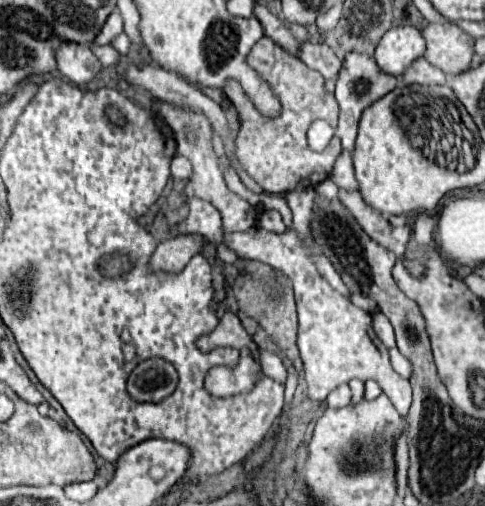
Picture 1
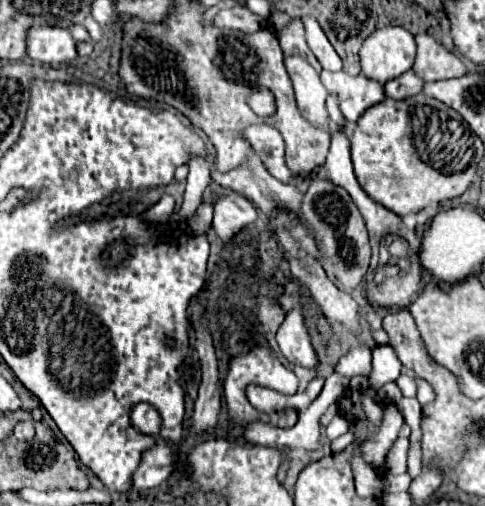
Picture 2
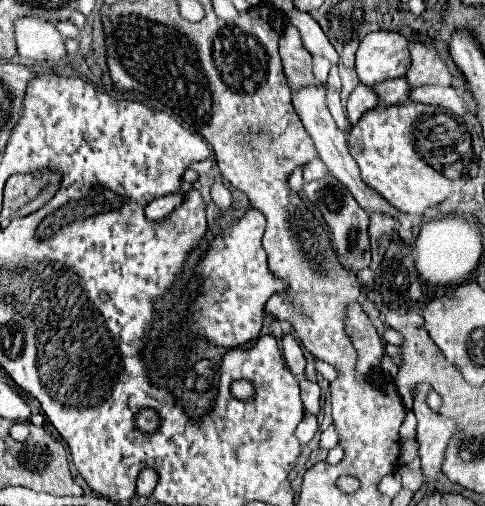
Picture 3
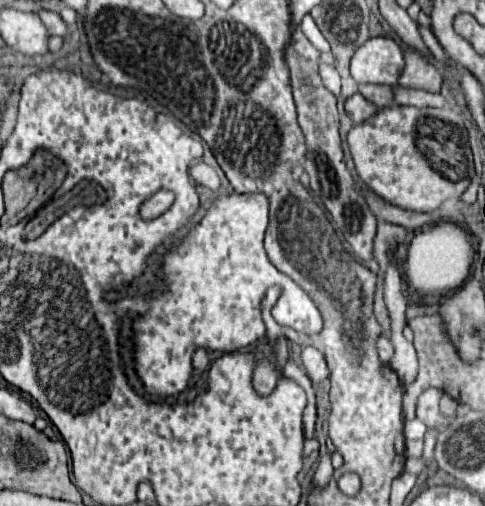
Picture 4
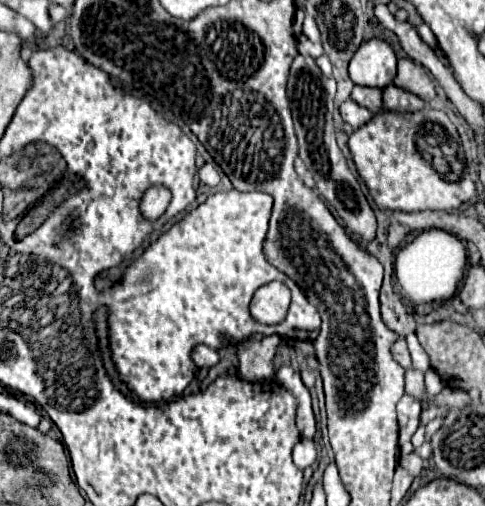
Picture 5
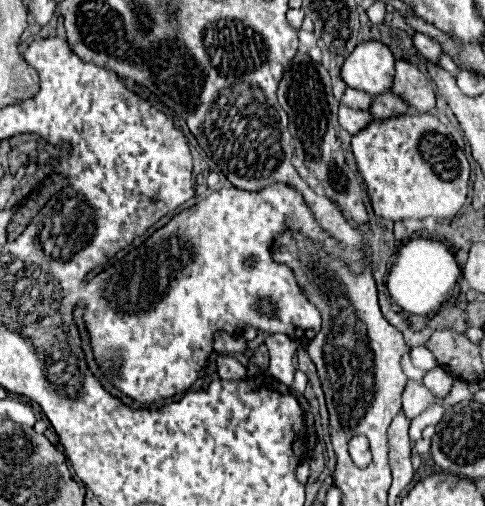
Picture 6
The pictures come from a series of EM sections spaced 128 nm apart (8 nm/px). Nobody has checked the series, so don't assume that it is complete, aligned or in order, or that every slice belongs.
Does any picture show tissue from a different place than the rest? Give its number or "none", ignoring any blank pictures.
none

